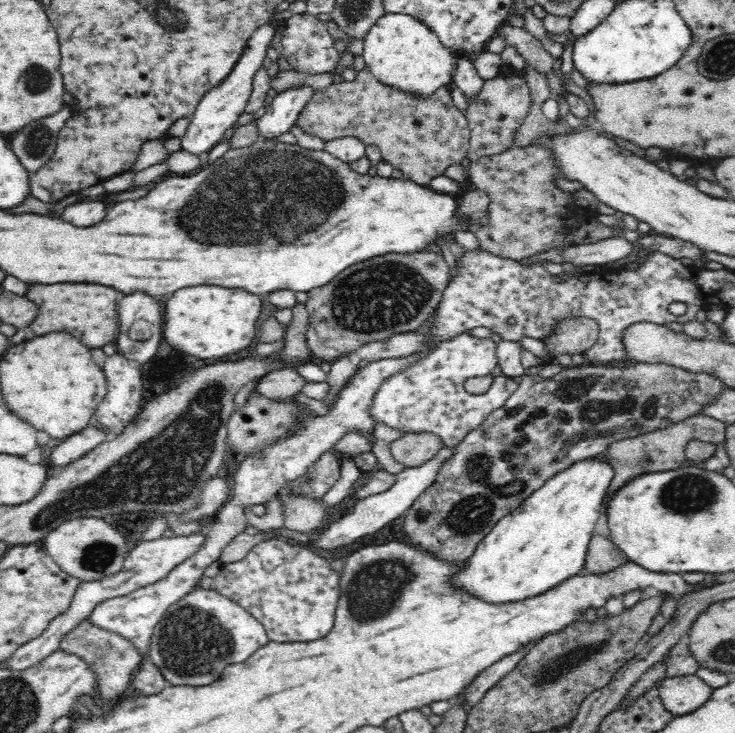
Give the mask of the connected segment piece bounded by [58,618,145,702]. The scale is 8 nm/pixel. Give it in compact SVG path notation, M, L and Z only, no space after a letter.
M84 618L76 628L72 628L62 638L62 642L58 644L58 649L78 655L78 657L90 663L90 669L93 670L95 678L97 678L96 691L104 699L104 702L111 700L117 702L120 699L122 693L128 690L128 686L132 682L134 670L145 660L140 655L140 651L134 649L128 639L92 624L89 618Z

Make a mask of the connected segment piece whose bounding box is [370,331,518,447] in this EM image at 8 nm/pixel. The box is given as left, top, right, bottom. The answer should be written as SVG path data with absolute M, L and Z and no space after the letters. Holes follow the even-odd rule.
M469 331L463 333L458 334L456 338L446 340L446 342L440 342L424 358L418 359L413 365L408 365L404 370L388 377L380 385L378 392L372 398L372 406L370 406L370 415L376 424L384 422L402 433L432 432L443 438L444 447L455 447L462 442L462 438L468 432L478 428L488 418L488 414L492 414L494 410L504 406L504 402L514 394L518 385L512 377L504 374L490 377L494 368L499 364L496 356L497 343L493 342L491 338L476 338L476 336L469 334ZM468 378L481 380L485 387L481 392L469 394L464 389Z

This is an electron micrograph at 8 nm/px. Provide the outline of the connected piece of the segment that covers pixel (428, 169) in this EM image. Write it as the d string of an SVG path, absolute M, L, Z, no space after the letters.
M370 69L357 73L354 81L316 90L299 114L296 126L323 141L358 137L364 145L376 145L381 157L401 170L404 179L428 185L452 164L460 164L469 153L471 129L464 113L454 105L451 87L430 97L408 95L378 81Z

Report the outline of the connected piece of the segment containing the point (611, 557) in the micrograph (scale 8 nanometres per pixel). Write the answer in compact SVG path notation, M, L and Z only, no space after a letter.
M594 534L587 547L585 571L588 574L606 574L627 562L626 554L604 536Z

